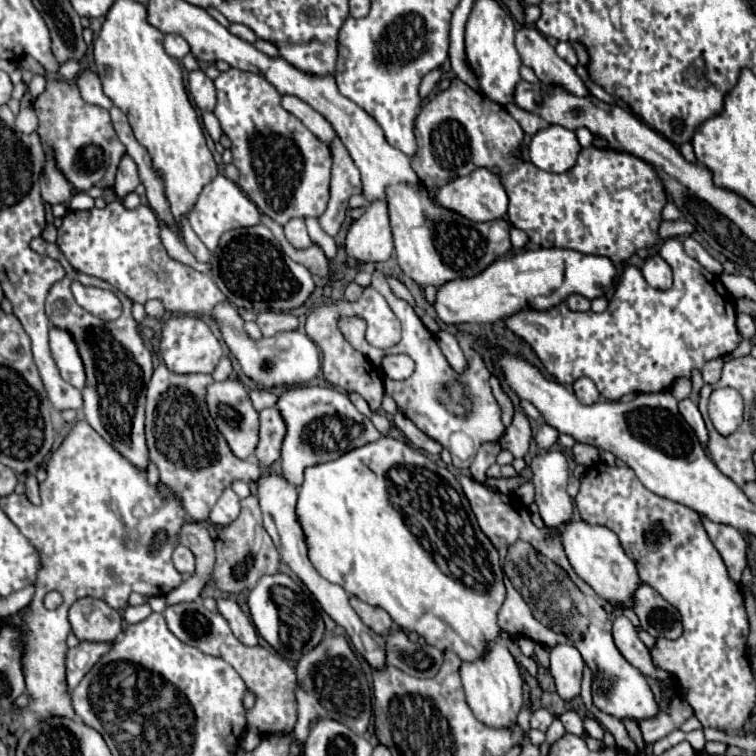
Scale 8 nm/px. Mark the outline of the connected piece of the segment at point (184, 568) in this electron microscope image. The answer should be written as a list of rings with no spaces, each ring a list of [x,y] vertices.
[[[178,545],[174,549],[174,567],[180,571],[180,573],[194,573],[194,555],[188,547],[184,545]]]

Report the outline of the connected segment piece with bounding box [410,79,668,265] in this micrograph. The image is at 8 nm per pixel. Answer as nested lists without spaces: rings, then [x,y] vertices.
[[[452,79],[446,91],[432,95],[424,103],[416,119],[414,135],[418,149],[410,159],[412,169],[416,171],[430,197],[434,197],[438,189],[448,181],[468,175],[478,167],[486,167],[500,177],[504,189],[508,191],[508,221],[512,223],[512,227],[522,229],[530,237],[530,241],[540,247],[562,247],[576,249],[580,253],[604,255],[620,265],[628,263],[638,249],[654,247],[660,241],[658,227],[662,223],[662,209],[668,199],[662,181],[658,179],[658,173],[654,171],[654,167],[650,167],[650,163],[624,151],[612,151],[610,147],[588,147],[580,151],[576,165],[568,173],[556,175],[542,171],[530,161],[522,159],[524,131],[520,129],[516,119],[502,105],[486,99],[486,95],[476,93],[460,79]]]

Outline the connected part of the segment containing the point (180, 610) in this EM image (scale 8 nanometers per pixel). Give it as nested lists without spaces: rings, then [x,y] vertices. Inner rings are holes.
[[[192,601],[192,603],[178,603],[170,605],[164,611],[166,623],[170,631],[182,639],[184,643],[190,643],[198,649],[202,649],[208,655],[222,657],[228,661],[244,679],[246,687],[256,695],[256,705],[248,711],[248,729],[260,735],[270,735],[270,733],[292,733],[296,725],[296,673],[294,667],[278,655],[272,647],[266,645],[254,645],[246,647],[240,643],[226,619],[220,613],[212,613],[204,609],[202,601]]]

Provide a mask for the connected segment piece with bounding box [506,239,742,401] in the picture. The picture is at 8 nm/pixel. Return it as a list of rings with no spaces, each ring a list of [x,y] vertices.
[[[666,239],[666,241],[662,243],[660,251],[670,251],[670,267],[672,267],[672,271],[674,271],[674,285],[672,285],[672,289],[668,289],[668,291],[658,291],[658,289],[648,287],[646,281],[644,281],[644,277],[642,277],[642,273],[640,273],[640,269],[636,269],[636,267],[630,265],[630,267],[624,269],[624,275],[620,277],[620,283],[618,283],[618,287],[616,287],[616,293],[614,293],[614,297],[612,297],[612,301],[608,303],[608,309],[606,309],[604,313],[592,313],[592,311],[574,313],[574,311],[570,311],[564,303],[560,303],[560,305],[552,307],[550,311],[520,311],[520,313],[508,317],[508,319],[506,319],[506,325],[508,325],[508,329],[512,329],[516,335],[520,335],[524,341],[528,341],[528,343],[532,345],[532,349],[536,351],[536,355],[538,355],[540,361],[544,363],[546,371],[548,371],[556,381],[560,381],[560,383],[574,383],[576,379],[580,379],[580,377],[584,375],[584,377],[588,377],[588,379],[592,379],[592,381],[596,383],[600,395],[602,395],[604,399],[608,399],[608,401],[618,401],[622,395],[632,393],[632,391],[638,391],[638,393],[668,391],[668,389],[672,387],[672,383],[674,383],[678,377],[690,377],[694,369],[700,371],[702,365],[708,363],[710,359],[716,359],[716,357],[722,357],[722,355],[728,355],[730,351],[734,351],[734,349],[738,347],[738,343],[742,341],[742,337],[740,337],[738,327],[736,327],[736,311],[734,311],[732,295],[726,293],[726,289],[724,289],[724,285],[720,283],[720,279],[718,279],[716,275],[708,273],[696,259],[692,259],[690,255],[686,255],[686,251],[684,251],[684,247],[682,247],[682,243],[680,243],[678,239]]]

